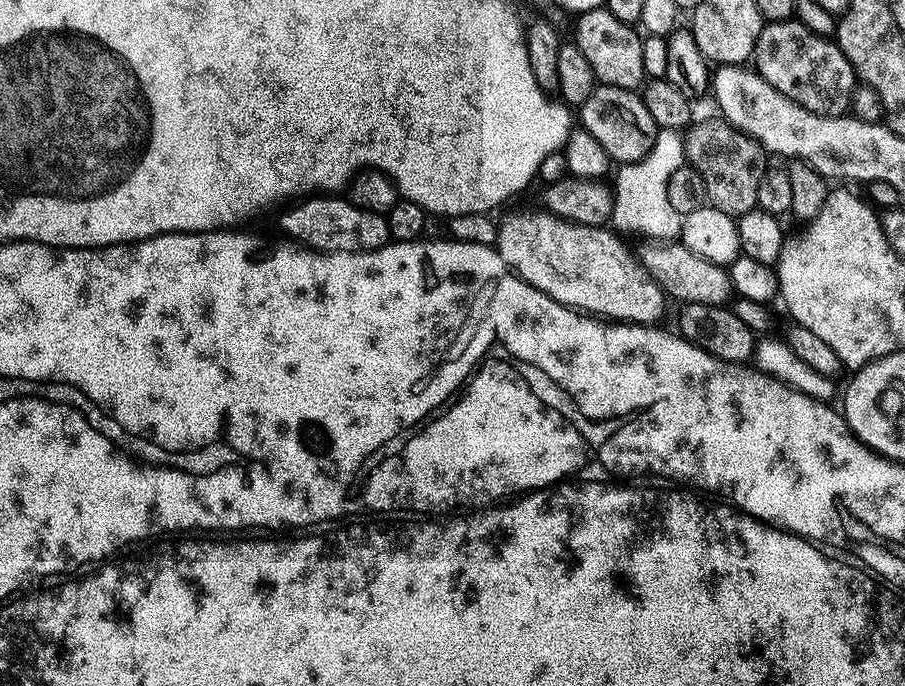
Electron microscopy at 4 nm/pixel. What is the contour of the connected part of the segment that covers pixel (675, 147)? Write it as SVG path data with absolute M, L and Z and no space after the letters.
M661 128L656 133L652 148L641 160L633 164L625 164L619 170L614 183L615 199L618 207L610 224L617 233L633 232L636 236L649 236L652 242L672 242L679 237L682 218L674 206L670 206L670 198L666 198L666 182L670 182L670 174L674 170L685 167L683 135L675 128Z

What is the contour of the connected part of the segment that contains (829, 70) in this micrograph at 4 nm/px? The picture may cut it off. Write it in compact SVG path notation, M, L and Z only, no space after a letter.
M796 18L765 23L756 43L754 68L766 82L770 82L770 86L774 86L776 92L781 92L786 98L802 105L806 111L816 112L820 116L847 113L852 102L852 92L858 86L856 71L850 66L846 54L842 54L842 50L836 45L835 39L819 36Z

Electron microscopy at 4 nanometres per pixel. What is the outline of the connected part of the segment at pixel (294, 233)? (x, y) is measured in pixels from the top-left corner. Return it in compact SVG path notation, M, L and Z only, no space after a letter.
M320 194L297 203L293 208L296 209L284 216L284 228L289 232L285 233L293 241L317 252L362 252L389 243L387 219L375 212L356 208L347 198L329 198Z

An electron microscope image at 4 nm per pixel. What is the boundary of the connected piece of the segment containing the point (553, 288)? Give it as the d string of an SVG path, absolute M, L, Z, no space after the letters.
M542 210L510 213L496 232L494 247L517 276L521 276L527 284L542 290L560 304L612 322L655 325L659 321L656 319L664 312L666 293L644 269L644 265L638 262L637 253L632 253L619 239L623 240L607 227L576 224L572 220L556 216L552 211Z

